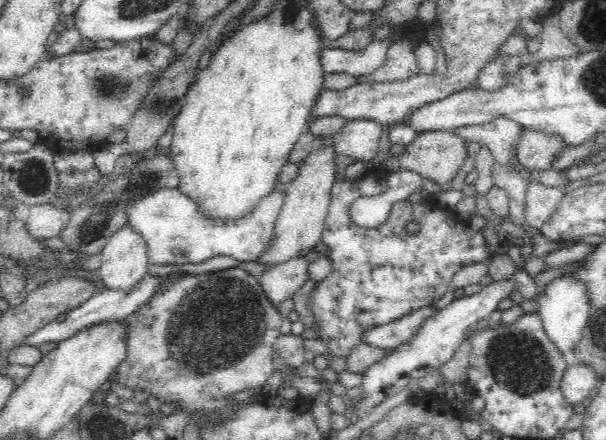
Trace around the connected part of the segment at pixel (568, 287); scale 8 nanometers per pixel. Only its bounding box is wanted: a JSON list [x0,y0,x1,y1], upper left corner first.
[536,277,589,356]

